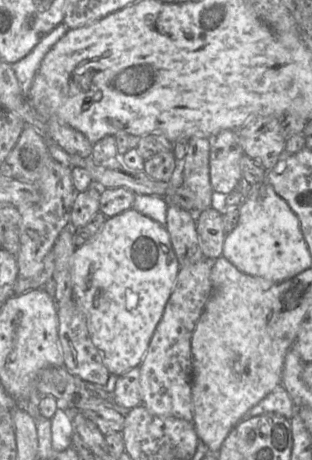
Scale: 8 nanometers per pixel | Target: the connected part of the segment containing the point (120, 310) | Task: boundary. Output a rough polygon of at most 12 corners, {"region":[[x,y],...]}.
{"region":[[133,208],[71,260],[110,374],[140,366],[179,269]]}

